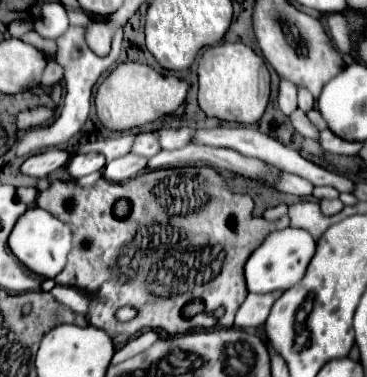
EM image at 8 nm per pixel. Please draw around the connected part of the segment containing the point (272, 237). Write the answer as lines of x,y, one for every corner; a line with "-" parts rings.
285,227
281,231
269,233
267,239
251,253
251,257
245,263
247,289
251,293
271,293
271,291
283,293
289,287
295,287
295,283
305,277
305,271
309,267
309,259
313,259
315,249
317,249
317,241
305,229

